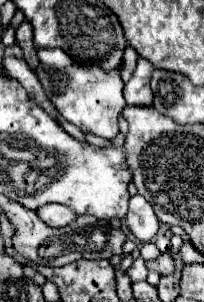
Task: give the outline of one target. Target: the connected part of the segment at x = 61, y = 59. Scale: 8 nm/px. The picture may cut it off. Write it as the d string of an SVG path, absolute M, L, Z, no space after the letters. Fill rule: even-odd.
M42 48L38 50L40 64L36 76L44 86L46 96L56 106L56 110L82 132L92 132L96 136L112 140L118 134L118 118L126 100L122 96L122 70L124 64L106 72L102 66L80 66L60 48Z

